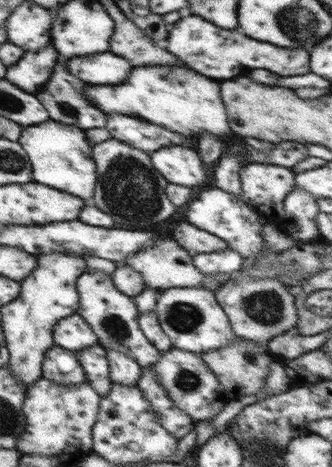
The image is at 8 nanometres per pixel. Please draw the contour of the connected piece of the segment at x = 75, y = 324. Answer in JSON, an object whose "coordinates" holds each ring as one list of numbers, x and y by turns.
{"coordinates":[[76,312,57,322,53,328,53,341,56,346,76,352,98,344,98,337]]}

